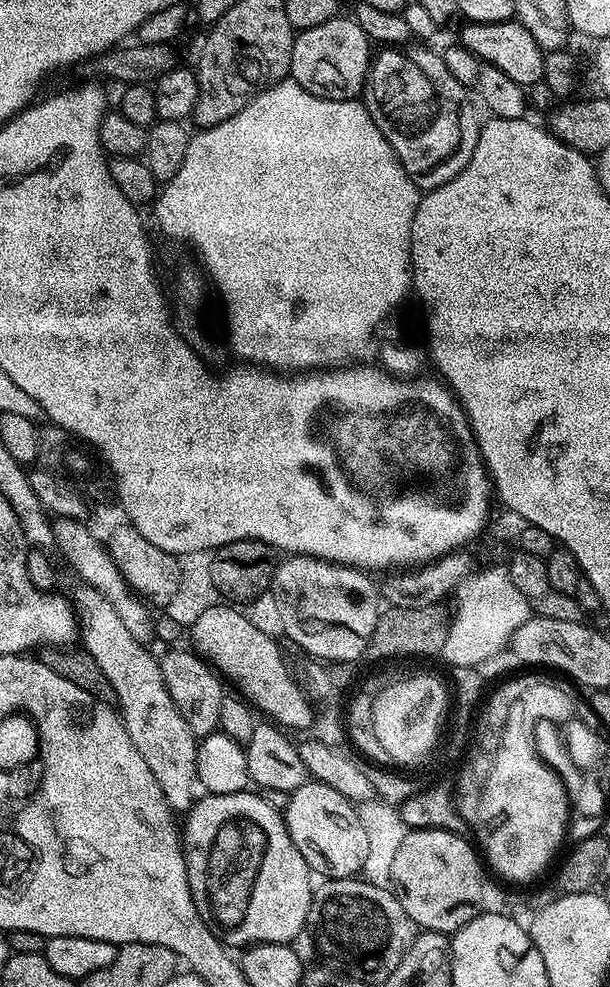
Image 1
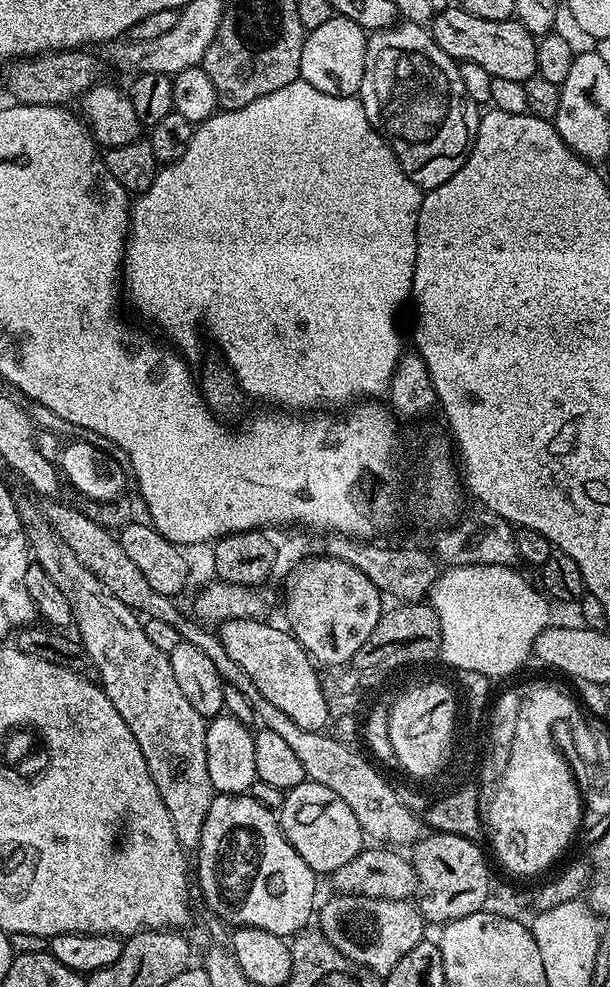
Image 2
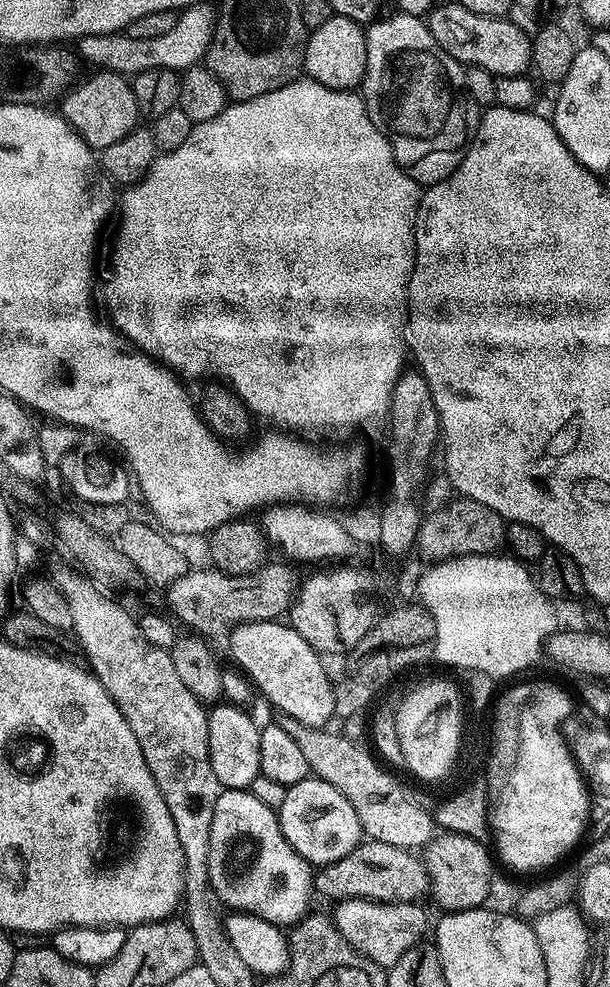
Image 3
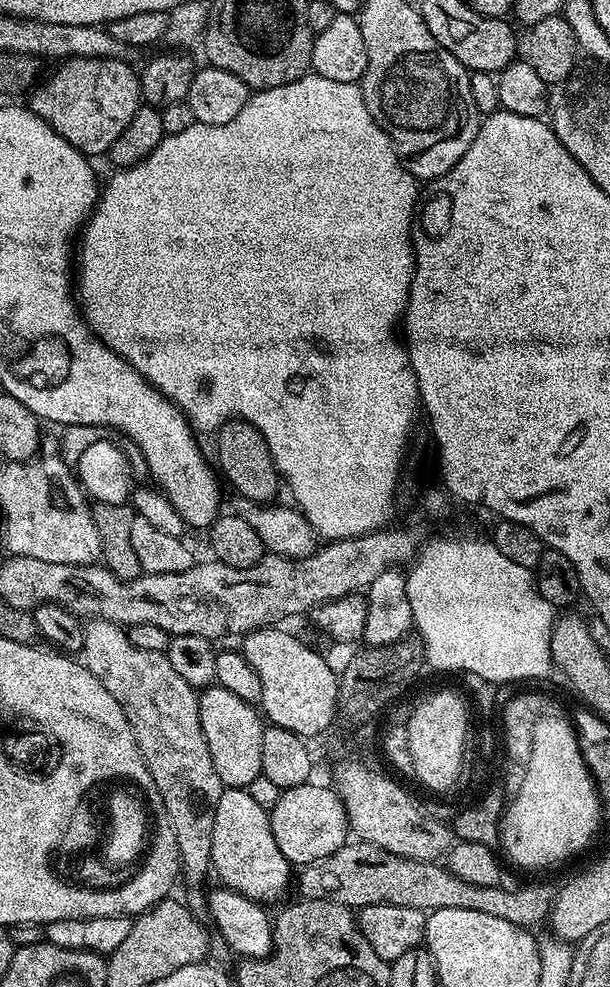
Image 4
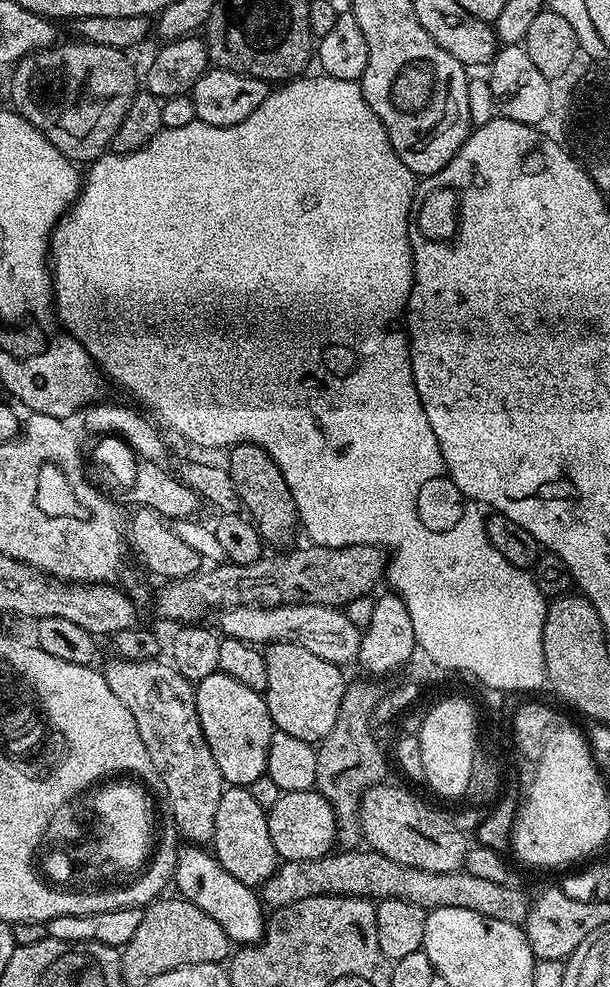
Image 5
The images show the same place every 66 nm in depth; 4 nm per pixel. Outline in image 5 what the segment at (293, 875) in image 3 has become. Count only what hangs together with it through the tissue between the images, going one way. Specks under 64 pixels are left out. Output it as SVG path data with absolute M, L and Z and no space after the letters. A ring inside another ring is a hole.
M244 786L225 787L218 804L217 820L210 841L211 851L216 861L238 882L259 886L274 874L278 867L278 857L274 842L270 842L268 813L258 802L254 802L251 791Z

